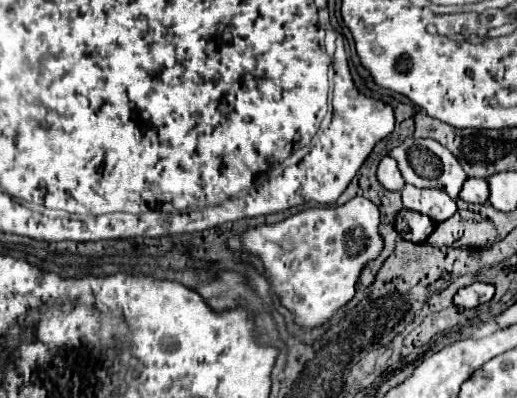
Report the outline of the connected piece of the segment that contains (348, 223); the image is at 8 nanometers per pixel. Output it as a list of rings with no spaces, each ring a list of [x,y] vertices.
[[[357,195],[341,207],[311,207],[293,217],[287,217],[279,223],[263,223],[247,227],[243,233],[235,233],[227,239],[227,249],[237,253],[247,253],[257,257],[265,267],[267,283],[273,295],[279,297],[279,303],[293,315],[293,323],[301,329],[315,329],[327,323],[335,311],[345,307],[355,295],[355,283],[359,281],[361,271],[377,259],[385,243],[379,235],[379,209],[369,199]]]

